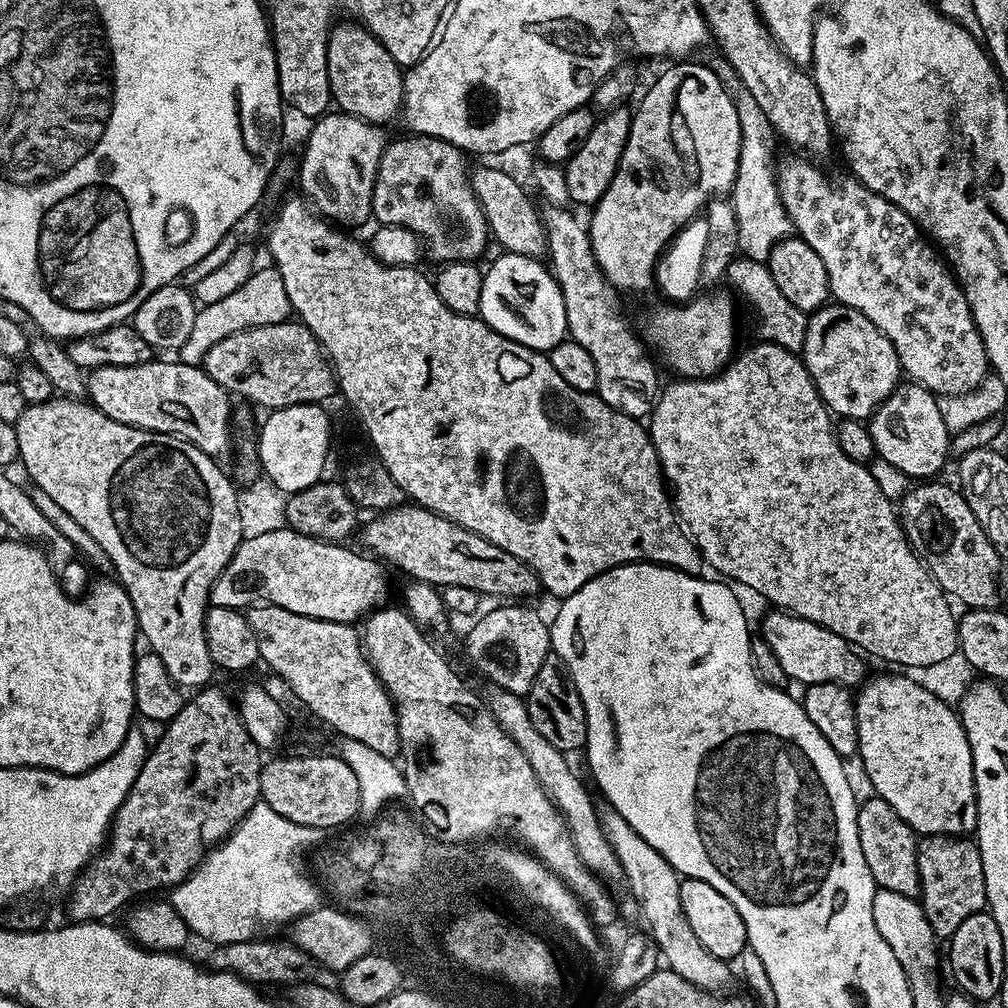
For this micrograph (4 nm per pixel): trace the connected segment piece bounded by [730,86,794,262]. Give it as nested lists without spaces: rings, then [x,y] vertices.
[[[743,86],[734,92],[738,122],[740,123],[740,153],[738,154],[738,174],[732,183],[730,203],[734,206],[734,218],[738,220],[738,249],[745,257],[767,261],[770,250],[780,240],[789,239],[794,229],[792,220],[782,206],[782,198],[776,185],[777,165],[772,164],[772,150],[776,136],[762,109],[754,102],[750,90]]]

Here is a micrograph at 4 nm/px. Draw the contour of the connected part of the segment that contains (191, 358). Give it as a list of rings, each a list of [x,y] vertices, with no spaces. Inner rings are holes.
[[[273,265],[255,269],[251,277],[226,298],[214,303],[203,305],[196,313],[194,325],[188,339],[178,350],[179,361],[186,365],[198,366],[203,363],[204,356],[215,342],[222,341],[239,330],[260,325],[281,324],[289,319],[291,308],[286,296],[282,276]]]

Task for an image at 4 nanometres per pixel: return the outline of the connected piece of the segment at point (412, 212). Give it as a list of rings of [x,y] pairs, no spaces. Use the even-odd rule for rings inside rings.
[[[408,134],[405,140],[396,140],[387,145],[380,159],[378,166],[378,174],[376,181],[372,184],[372,214],[381,225],[397,224],[403,228],[409,228],[410,231],[415,232],[420,237],[423,247],[433,256],[434,259],[440,260],[439,262],[455,262],[458,260],[467,260],[469,262],[479,261],[479,256],[483,254],[484,247],[490,244],[490,233],[488,231],[488,223],[484,217],[482,206],[478,202],[478,198],[472,189],[472,178],[470,175],[470,164],[467,164],[465,153],[461,152],[459,148],[455,148],[450,142],[442,142],[433,136],[422,136],[419,134]]]

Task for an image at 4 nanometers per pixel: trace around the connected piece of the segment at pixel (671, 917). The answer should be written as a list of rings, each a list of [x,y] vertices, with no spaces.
[[[611,806],[601,807],[599,813],[602,830],[610,846],[614,846],[614,854],[618,854],[618,860],[624,870],[623,879],[628,880],[628,888],[632,891],[645,922],[648,923],[647,931],[657,944],[663,963],[694,986],[717,994],[727,993],[731,989],[728,987],[732,984],[733,965],[710,954],[710,950],[706,950],[706,946],[698,942],[694,930],[690,930],[690,922],[686,922],[686,914],[682,914],[680,873],[674,870],[674,866],[670,866],[670,862],[666,862],[666,858],[662,858],[662,854],[658,854],[658,850],[654,850],[654,846],[650,846],[650,842],[637,834],[630,822],[622,818],[622,814],[618,814]]]

